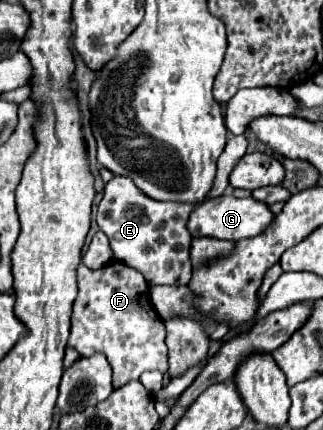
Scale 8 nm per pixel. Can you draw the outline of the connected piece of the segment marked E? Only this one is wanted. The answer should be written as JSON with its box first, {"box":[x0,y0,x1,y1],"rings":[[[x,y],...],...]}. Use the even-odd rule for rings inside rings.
{"box":[97,174,193,284],"rings":[[[115,174],[99,202],[97,224],[109,238],[115,260],[139,270],[149,284],[187,284],[193,274],[189,260],[191,234],[187,220],[193,206],[183,202],[159,202],[139,192],[135,182],[125,174]]]}

